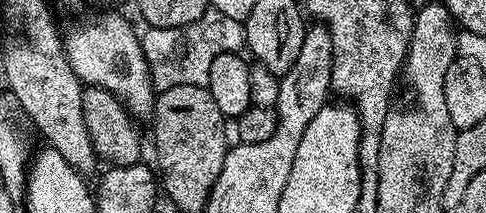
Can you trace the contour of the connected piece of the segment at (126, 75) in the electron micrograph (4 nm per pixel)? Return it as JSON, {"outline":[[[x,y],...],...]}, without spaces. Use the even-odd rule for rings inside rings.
{"outline":[[[106,16],[103,20],[86,20],[65,29],[66,57],[83,85],[103,88],[113,94],[129,110],[131,116],[149,117],[154,110],[156,91],[149,74],[139,33],[126,20]]]}

